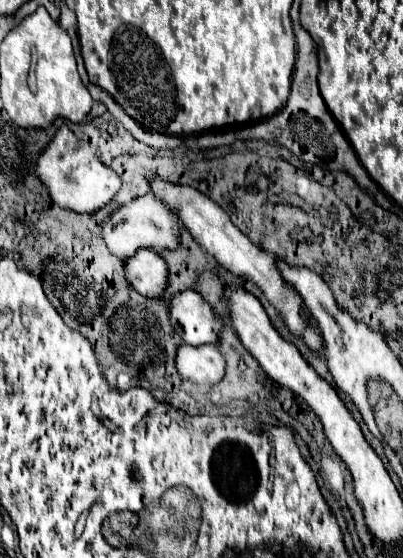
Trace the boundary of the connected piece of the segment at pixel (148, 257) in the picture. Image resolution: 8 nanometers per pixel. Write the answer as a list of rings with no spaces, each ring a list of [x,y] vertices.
[[[140,249],[128,259],[124,273],[130,285],[144,297],[160,299],[168,285],[168,265],[166,261],[150,249]]]

